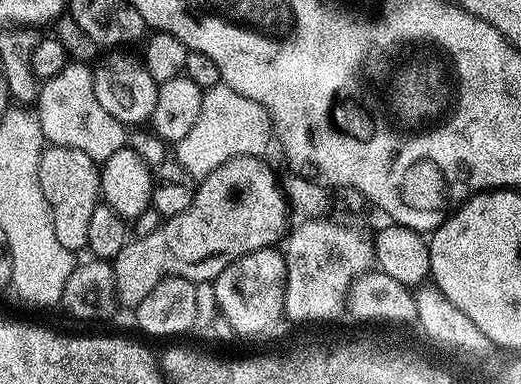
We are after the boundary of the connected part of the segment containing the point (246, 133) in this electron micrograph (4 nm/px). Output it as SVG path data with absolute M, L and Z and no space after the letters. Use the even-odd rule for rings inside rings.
M220 82L203 92L199 120L175 146L174 157L190 176L201 181L220 165L237 156L265 156L273 137L267 111L258 102L236 93L230 86Z

